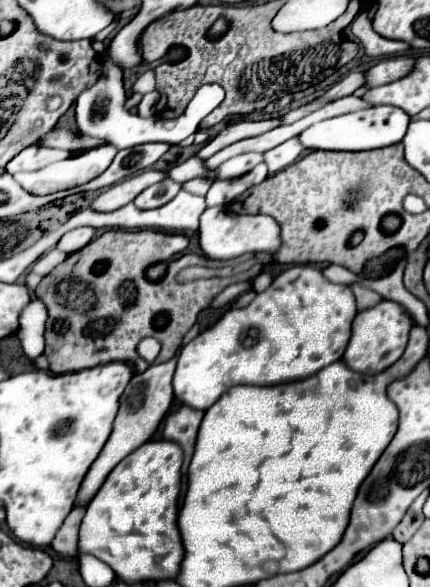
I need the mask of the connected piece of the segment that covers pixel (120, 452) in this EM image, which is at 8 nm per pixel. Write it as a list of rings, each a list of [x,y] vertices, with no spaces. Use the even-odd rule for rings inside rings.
[[[175,358],[169,360],[169,362],[163,362],[163,364],[153,364],[149,366],[145,372],[141,374],[135,374],[131,378],[131,382],[127,384],[123,396],[121,396],[121,406],[119,406],[119,412],[117,412],[117,418],[113,422],[113,430],[111,430],[111,436],[107,438],[103,450],[99,452],[97,460],[91,464],[89,472],[85,474],[83,482],[81,482],[81,488],[77,492],[77,498],[75,498],[75,504],[73,508],[83,508],[87,506],[93,496],[99,492],[99,488],[103,486],[105,478],[109,476],[109,472],[127,456],[131,454],[133,450],[137,450],[141,444],[145,444],[153,432],[157,430],[159,422],[163,420],[165,412],[169,410],[169,406],[173,404],[173,386],[171,386],[171,378],[173,378],[173,372],[175,372]]]

